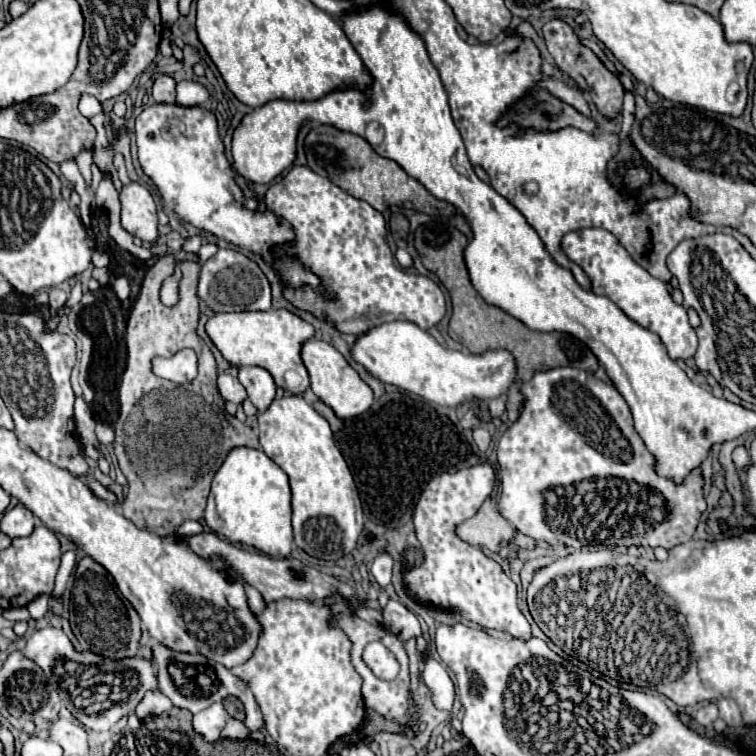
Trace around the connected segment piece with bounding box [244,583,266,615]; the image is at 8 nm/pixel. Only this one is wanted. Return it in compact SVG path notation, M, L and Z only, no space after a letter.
M244 583L244 587L246 587L246 593L248 593L250 609L252 609L256 615L262 613L262 609L266 609L266 601L262 601L262 595L260 595L254 587L250 587L250 585L246 585L246 583Z

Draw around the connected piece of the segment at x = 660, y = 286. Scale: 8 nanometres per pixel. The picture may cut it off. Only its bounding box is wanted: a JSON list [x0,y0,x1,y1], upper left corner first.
[562,227,698,361]

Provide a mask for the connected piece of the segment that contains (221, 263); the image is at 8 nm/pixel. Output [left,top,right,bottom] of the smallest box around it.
[198,249,272,313]

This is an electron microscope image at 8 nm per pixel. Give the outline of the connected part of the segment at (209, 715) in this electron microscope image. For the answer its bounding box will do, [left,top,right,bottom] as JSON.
[194,703,228,741]

